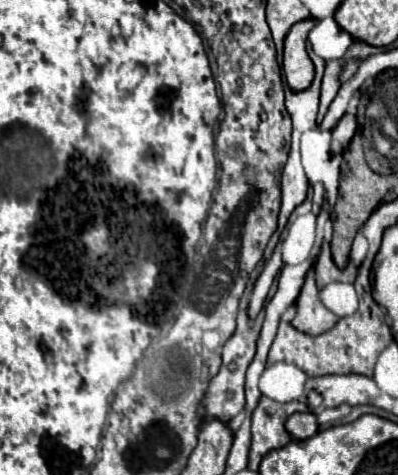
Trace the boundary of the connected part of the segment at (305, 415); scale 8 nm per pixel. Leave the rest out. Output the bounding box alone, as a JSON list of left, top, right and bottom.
[286,412,318,440]

